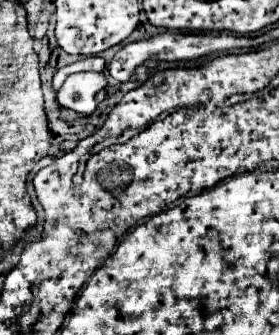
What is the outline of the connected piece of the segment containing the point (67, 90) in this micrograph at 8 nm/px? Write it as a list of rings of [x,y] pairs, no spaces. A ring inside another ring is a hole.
[[[66,72],[66,76],[68,76],[68,80],[58,78],[58,84],[56,84],[56,80],[52,80],[52,86],[56,90],[56,86],[60,88],[64,84],[58,92],[58,102],[62,106],[62,118],[66,122],[76,122],[76,120],[82,120],[82,116],[90,116],[96,110],[98,102],[96,102],[94,96],[96,96],[98,90],[108,86],[108,80],[106,80],[104,74]],[[66,108],[70,108],[70,110],[66,110]],[[72,110],[78,112],[78,114],[72,114]]]

